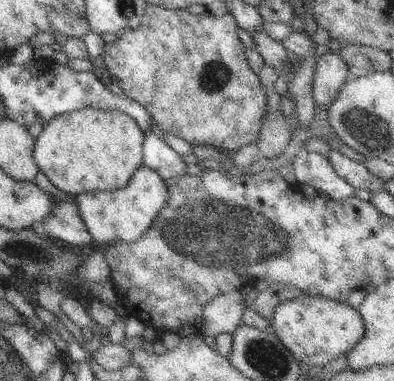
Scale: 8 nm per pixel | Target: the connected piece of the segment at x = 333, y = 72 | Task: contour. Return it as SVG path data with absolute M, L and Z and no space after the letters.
M328 48L321 50L313 79L315 107L331 107L346 83L348 71L348 63L341 53Z

